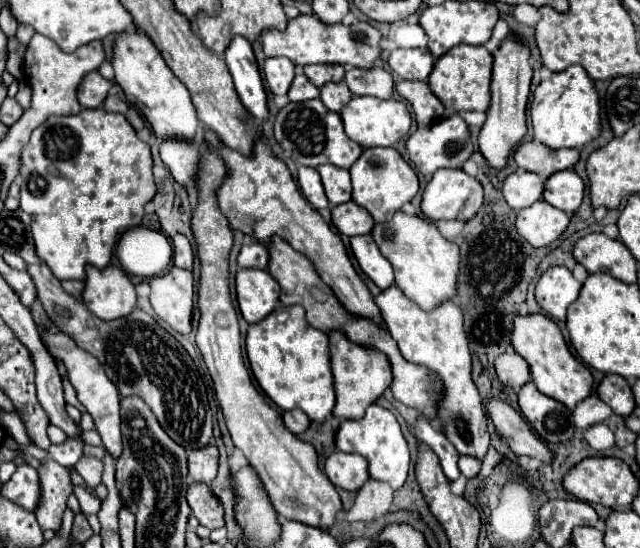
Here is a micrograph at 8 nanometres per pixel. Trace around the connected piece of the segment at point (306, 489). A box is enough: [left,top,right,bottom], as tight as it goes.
[193,143,341,529]

